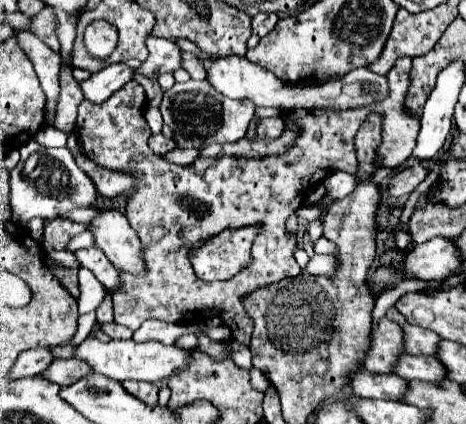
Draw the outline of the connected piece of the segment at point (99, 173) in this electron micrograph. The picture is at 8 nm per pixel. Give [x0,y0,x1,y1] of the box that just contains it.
[75,155,139,199]

